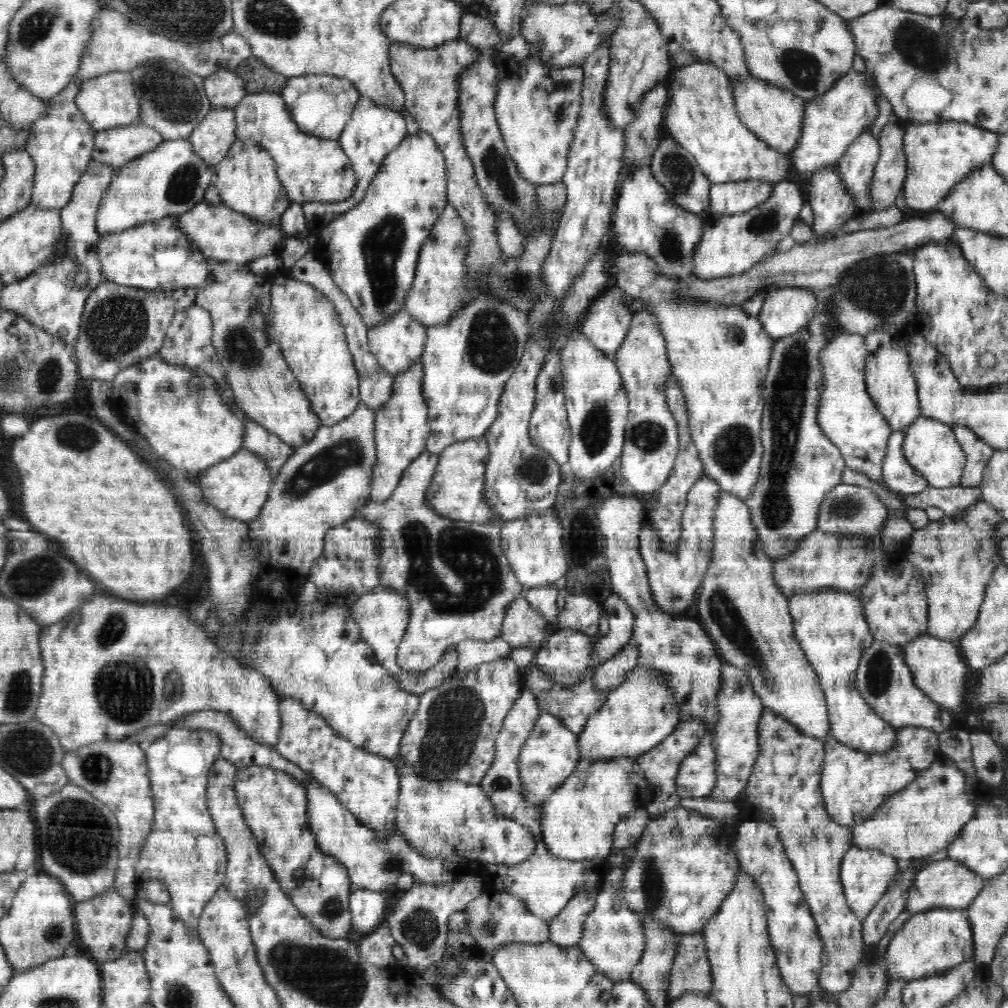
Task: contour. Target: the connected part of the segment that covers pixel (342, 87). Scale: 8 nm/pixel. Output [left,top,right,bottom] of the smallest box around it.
[280,73,362,140]

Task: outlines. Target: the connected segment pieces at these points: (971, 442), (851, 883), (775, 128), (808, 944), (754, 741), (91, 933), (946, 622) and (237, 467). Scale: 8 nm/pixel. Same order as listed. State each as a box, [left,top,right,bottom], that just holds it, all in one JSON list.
[[953,426,995,487],[840,844,901,922],[732,74,806,153],[733,816,824,995],[706,662,765,801],[75,887,136,966],[906,498,1005,643],[196,448,272,521]]

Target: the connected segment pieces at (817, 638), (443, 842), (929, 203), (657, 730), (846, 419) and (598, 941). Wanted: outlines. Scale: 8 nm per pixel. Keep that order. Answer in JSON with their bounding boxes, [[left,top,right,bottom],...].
[[789,588,897,754],[393,754,536,867],[902,120,1001,211],[578,665,680,761],[816,332,893,483],[579,868,646,984]]

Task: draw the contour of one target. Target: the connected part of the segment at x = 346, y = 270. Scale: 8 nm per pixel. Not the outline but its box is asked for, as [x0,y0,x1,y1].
[312,129,449,326]

